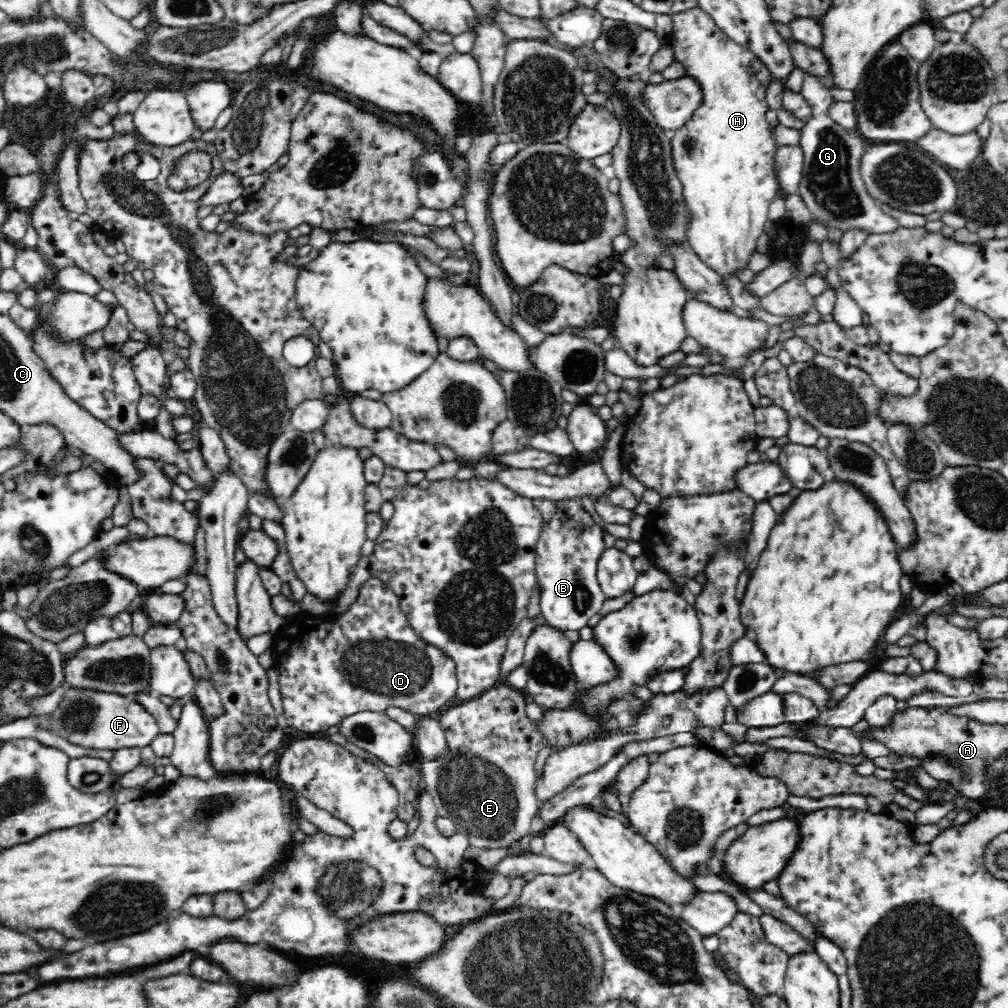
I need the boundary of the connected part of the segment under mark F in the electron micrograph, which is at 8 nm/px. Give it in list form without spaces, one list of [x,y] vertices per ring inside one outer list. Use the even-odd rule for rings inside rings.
[[[74,688],[67,690],[62,704],[48,714],[49,730],[72,744],[107,751],[141,749],[161,733],[156,719],[135,700],[133,694],[122,696]]]

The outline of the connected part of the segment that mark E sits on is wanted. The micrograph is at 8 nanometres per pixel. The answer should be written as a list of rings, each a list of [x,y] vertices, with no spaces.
[[[500,682],[472,700],[462,700],[460,706],[454,703],[435,715],[446,739],[446,750],[432,760],[414,757],[421,772],[422,789],[430,792],[439,816],[450,818],[458,833],[468,837],[472,846],[506,849],[530,833],[540,802],[535,795],[536,756],[549,744],[546,735],[526,713],[526,704],[530,702],[523,690]]]

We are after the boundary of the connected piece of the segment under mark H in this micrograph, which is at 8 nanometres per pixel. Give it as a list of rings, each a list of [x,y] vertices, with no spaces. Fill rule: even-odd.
[[[700,7],[686,8],[670,15],[673,28],[666,43],[674,49],[674,60],[684,65],[686,78],[692,78],[700,86],[703,97],[693,118],[671,139],[675,169],[683,184],[688,209],[692,211],[687,247],[727,278],[747,268],[757,240],[769,221],[770,203],[780,194],[774,168],[778,145],[773,138],[772,127],[766,122],[769,110],[766,88],[777,80],[750,49],[732,41]]]

